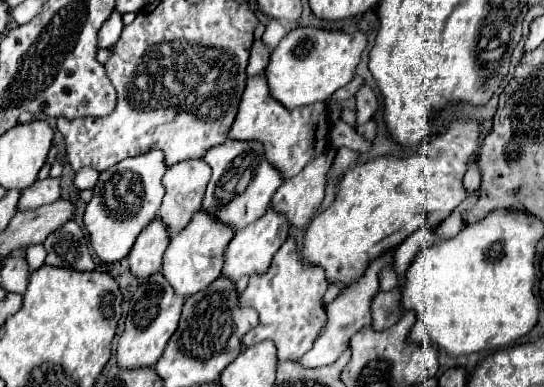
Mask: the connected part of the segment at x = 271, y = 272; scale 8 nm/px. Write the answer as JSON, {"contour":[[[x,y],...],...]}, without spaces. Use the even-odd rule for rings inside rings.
{"contour":[[[289,238],[273,256],[271,268],[261,276],[249,278],[247,290],[239,296],[239,306],[251,306],[259,314],[259,324],[241,338],[241,344],[253,346],[261,340],[273,340],[279,360],[297,360],[315,344],[327,324],[323,304],[325,292],[325,272],[321,268],[307,266],[295,248],[295,240]]]}

